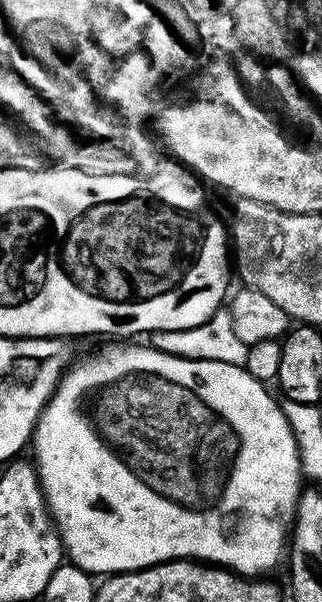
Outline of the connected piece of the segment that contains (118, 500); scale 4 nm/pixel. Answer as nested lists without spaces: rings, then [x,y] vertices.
[[[113,344],[117,345],[105,345],[98,353],[83,358],[77,366],[74,364],[64,370],[65,386],[63,381],[60,387],[54,388],[31,434],[31,446],[37,456],[37,480],[68,560],[90,575],[132,573],[134,569],[146,569],[148,565],[160,565],[162,561],[178,559],[220,563],[246,579],[268,574],[265,572],[276,567],[277,556],[281,553],[281,513],[294,508],[303,482],[303,470],[293,432],[285,422],[282,406],[273,402],[272,395],[248,368],[218,361],[193,361],[189,357],[176,357],[161,353],[148,344]]]

